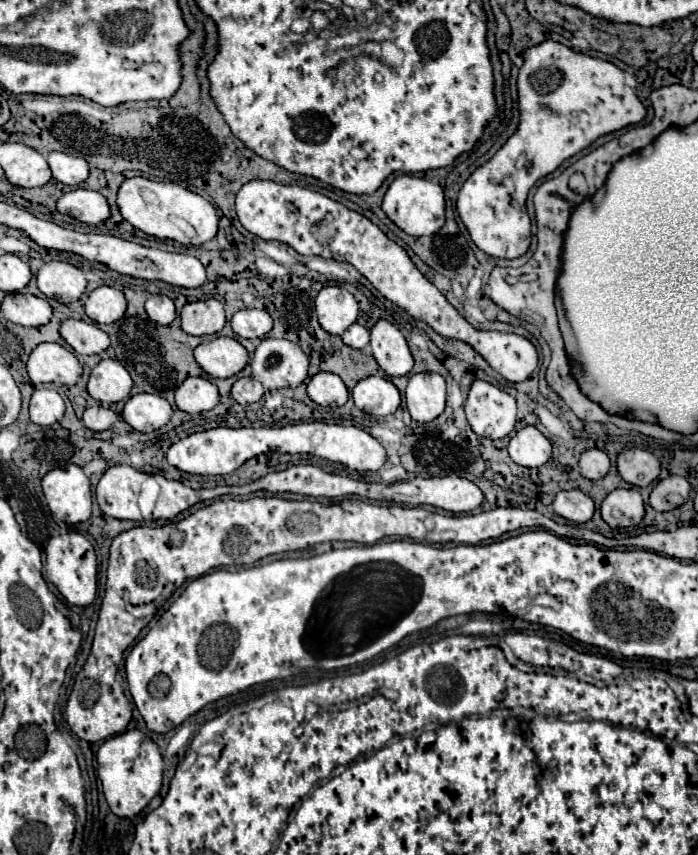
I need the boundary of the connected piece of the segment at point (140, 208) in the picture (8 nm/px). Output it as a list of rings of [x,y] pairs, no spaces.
[[[144,177],[126,179],[118,189],[116,205],[120,215],[132,227],[158,239],[172,239],[182,245],[202,245],[204,241],[210,241],[218,231],[218,215],[212,203],[176,183],[152,181]]]

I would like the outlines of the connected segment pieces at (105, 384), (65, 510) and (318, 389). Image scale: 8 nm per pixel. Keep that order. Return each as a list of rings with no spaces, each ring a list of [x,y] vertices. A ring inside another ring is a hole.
[[[114,359],[100,361],[88,379],[88,393],[100,403],[118,403],[128,399],[132,389],[130,373]]]
[[[78,465],[56,467],[42,479],[50,511],[64,523],[82,523],[92,515],[90,479]]]
[[[318,373],[308,381],[308,397],[322,407],[338,407],[348,401],[348,389],[334,373]]]

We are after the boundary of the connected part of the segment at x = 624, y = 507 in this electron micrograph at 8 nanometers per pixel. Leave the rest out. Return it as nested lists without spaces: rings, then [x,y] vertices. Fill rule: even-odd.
[[[614,489],[612,493],[606,495],[600,509],[602,509],[602,519],[614,529],[638,525],[644,519],[644,501],[636,489]],[[612,509],[620,509],[622,519],[616,519],[612,515]]]

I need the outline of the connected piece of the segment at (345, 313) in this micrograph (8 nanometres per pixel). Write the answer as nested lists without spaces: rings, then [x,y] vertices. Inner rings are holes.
[[[330,285],[316,297],[316,315],[326,333],[342,335],[358,319],[358,301],[348,289]]]

